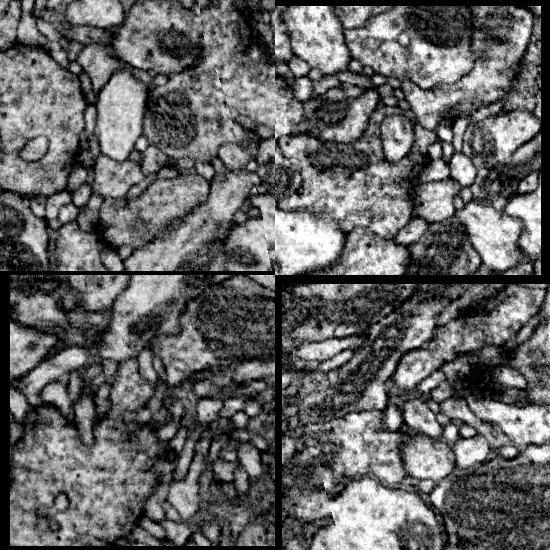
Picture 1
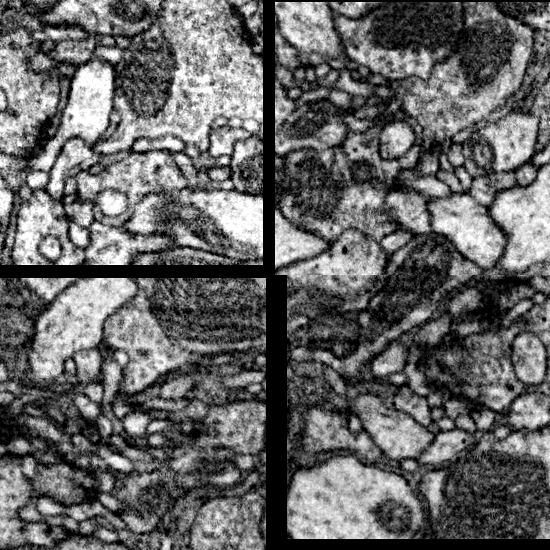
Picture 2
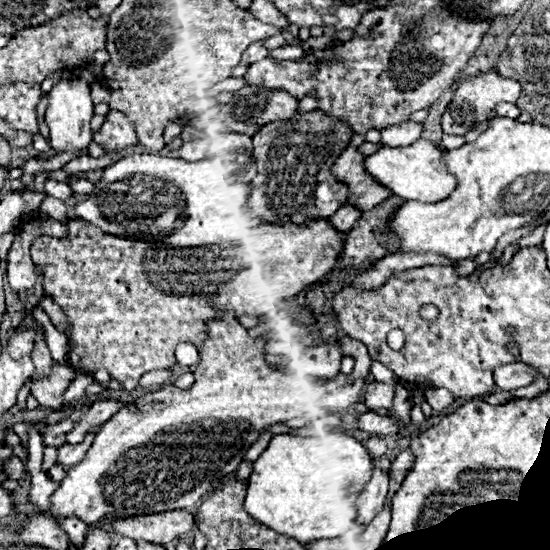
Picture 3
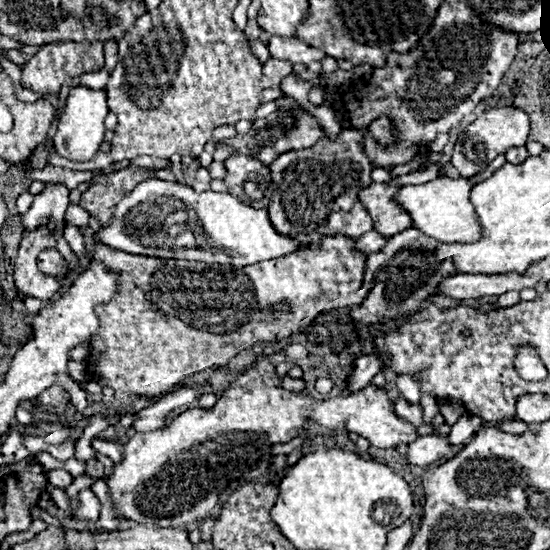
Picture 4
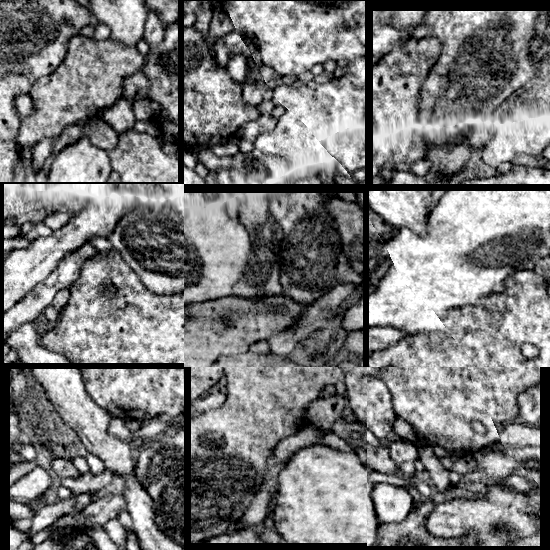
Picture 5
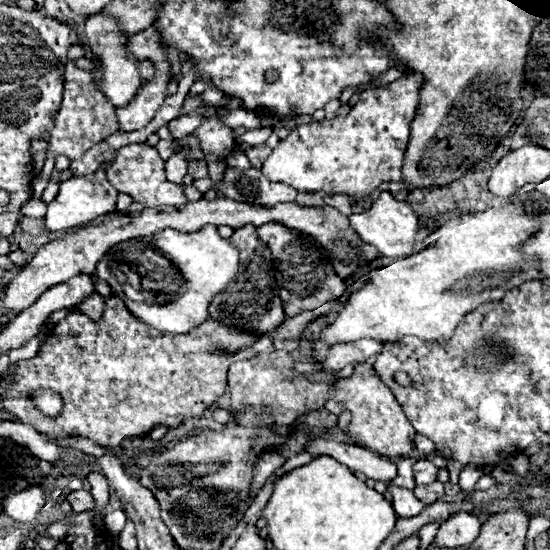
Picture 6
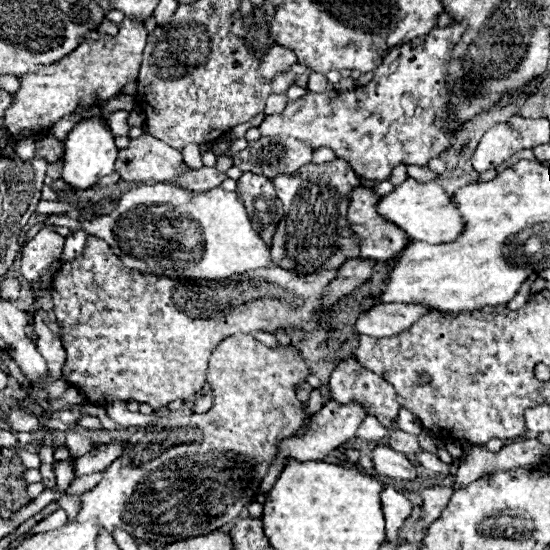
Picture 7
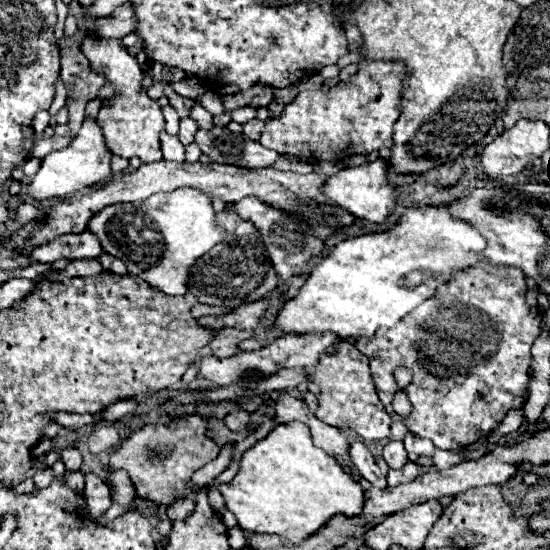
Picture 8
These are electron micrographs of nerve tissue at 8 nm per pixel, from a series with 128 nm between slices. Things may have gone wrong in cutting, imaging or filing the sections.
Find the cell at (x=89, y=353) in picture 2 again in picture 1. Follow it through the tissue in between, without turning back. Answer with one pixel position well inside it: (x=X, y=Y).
(x=107, y=484)

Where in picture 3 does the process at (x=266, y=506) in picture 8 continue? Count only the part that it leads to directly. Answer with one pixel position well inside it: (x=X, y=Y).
(x=315, y=489)

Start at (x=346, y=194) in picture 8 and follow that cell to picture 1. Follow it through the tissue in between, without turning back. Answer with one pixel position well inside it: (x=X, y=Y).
(x=496, y=237)

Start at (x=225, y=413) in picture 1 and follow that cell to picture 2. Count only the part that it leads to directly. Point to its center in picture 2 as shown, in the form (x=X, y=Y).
(x=157, y=404)

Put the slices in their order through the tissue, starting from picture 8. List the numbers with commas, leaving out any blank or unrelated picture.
8, 6, 5, 7, 3, 4, 2, 1

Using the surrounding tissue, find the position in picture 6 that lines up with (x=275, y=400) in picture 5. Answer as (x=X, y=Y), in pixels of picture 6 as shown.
(x=281, y=420)

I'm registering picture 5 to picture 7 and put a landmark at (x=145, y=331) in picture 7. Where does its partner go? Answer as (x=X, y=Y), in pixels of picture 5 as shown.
(x=160, y=336)

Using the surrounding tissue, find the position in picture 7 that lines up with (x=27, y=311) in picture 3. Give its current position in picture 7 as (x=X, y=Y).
(x=53, y=339)

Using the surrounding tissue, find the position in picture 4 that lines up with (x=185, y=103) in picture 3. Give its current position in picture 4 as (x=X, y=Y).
(x=190, y=124)

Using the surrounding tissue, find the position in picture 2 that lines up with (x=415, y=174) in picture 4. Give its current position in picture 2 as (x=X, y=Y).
(x=424, y=181)

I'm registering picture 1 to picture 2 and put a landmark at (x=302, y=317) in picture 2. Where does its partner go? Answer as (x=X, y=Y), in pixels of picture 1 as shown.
(x=308, y=332)

